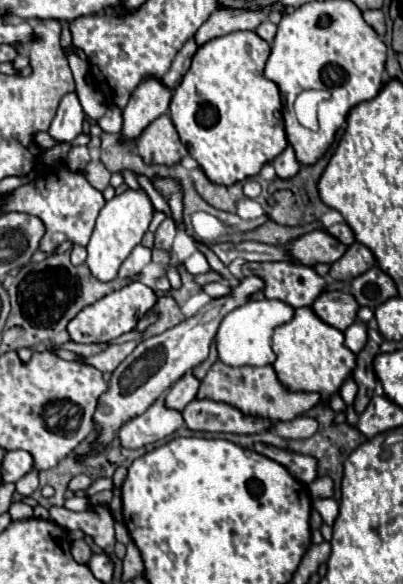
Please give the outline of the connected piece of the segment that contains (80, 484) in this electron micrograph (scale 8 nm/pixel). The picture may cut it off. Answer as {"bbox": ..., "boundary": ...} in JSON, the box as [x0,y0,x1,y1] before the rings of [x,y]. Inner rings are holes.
{"bbox":[68,475,90,493],"boundary":[[[76,475],[76,477],[72,477],[70,479],[70,483],[68,483],[68,489],[70,491],[74,491],[74,493],[78,493],[78,491],[84,491],[86,487],[90,487],[90,477],[86,477],[86,475]]]}

